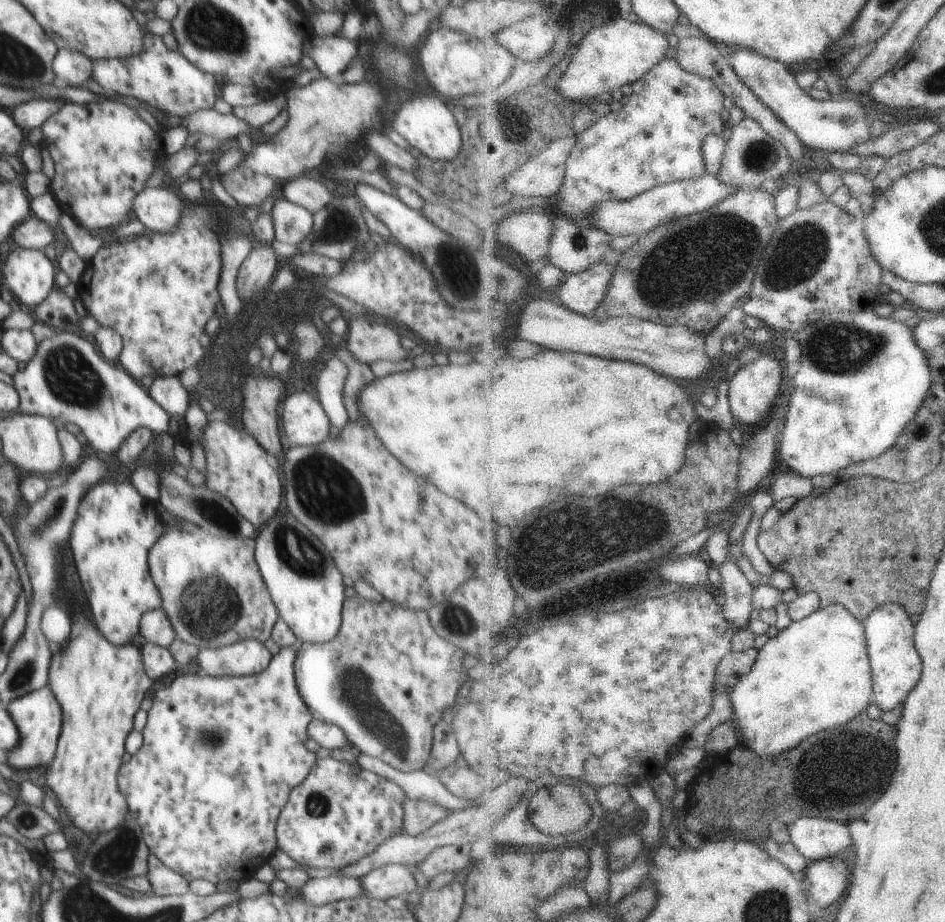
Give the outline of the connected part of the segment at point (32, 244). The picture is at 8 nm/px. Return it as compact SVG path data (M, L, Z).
M27 218L16 224L12 230L12 240L20 248L44 251L54 240L54 226L42 219Z

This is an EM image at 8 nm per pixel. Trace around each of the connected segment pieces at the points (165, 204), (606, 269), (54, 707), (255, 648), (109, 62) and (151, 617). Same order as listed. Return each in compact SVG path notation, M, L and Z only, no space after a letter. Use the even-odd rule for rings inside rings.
M169 186L141 190L133 200L132 218L140 220L153 233L174 230L186 208L176 193Z
M615 254L606 261L606 264L598 264L582 274L574 274L569 277L565 284L559 288L560 296L557 299L568 310L574 310L582 316L594 317L608 296L620 256Z
M46 685L40 690L28 692L9 702L7 711L20 732L20 744L8 750L6 764L14 770L28 770L40 765L52 764L62 730L62 708L56 696L52 694L50 686Z
M244 639L218 648L198 651L198 669L213 677L255 675L268 668L272 654L256 639Z
M152 34L144 35L144 48L136 56L93 61L92 77L107 93L132 96L172 117L184 118L196 110L212 109L216 102L215 76L192 66L182 53L170 50L162 37Z
M162 608L145 612L142 615L139 634L140 642L153 642L167 649L177 639L174 627Z

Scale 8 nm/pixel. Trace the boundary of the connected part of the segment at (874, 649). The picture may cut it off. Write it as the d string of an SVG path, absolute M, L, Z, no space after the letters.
M892 603L878 608L868 618L866 630L868 631L870 658L874 669L874 700L881 710L888 712L898 708L898 704L906 702L910 692L922 680L924 660L916 648L916 626L912 614L902 604Z

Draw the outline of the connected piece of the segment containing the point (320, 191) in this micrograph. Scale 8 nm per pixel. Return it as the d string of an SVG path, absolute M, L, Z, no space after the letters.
M304 174L290 180L283 188L283 195L288 202L306 208L315 213L324 208L333 198L333 194L314 174Z

